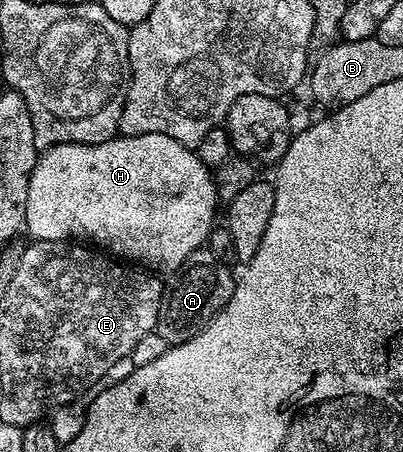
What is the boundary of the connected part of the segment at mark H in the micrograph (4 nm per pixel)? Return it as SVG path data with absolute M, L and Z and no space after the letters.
M161 133L130 135L129 137L117 135L111 137L106 143L98 143L97 145L83 145L82 143L51 145L49 149L43 150L37 156L36 166L30 175L30 192L26 198L24 229L26 233L29 233L29 238L32 241L71 242L75 239L80 243L91 243L93 246L107 251L113 258L123 259L133 266L143 267L156 275L167 275L178 267L182 267L182 263L186 263L186 258L207 242L217 224L216 205L218 206L218 198L213 170L207 169L202 163L202 159L198 159L195 148L178 143L178 139L170 139L170 135L162 135Z

